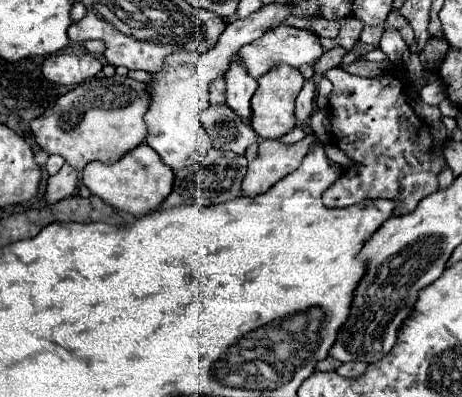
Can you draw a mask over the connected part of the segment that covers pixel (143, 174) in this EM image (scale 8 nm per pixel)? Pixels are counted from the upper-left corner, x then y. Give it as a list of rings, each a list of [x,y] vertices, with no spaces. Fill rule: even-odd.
[[[137,145],[131,153],[125,153],[119,161],[111,165],[89,163],[81,171],[81,179],[85,187],[103,199],[107,205],[117,207],[121,211],[129,211],[133,215],[147,215],[155,207],[163,203],[163,199],[171,193],[173,187],[173,171],[161,161],[161,157],[147,145]]]

